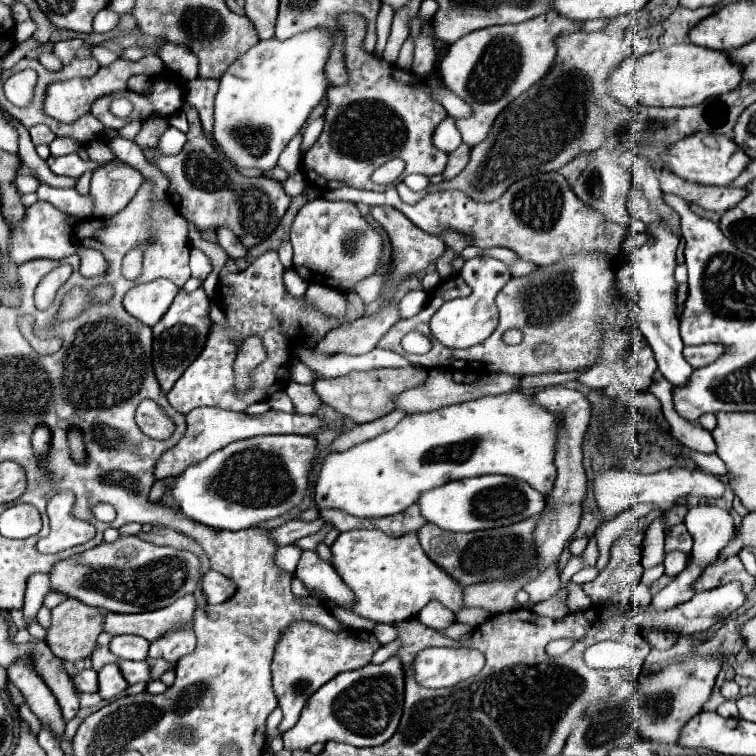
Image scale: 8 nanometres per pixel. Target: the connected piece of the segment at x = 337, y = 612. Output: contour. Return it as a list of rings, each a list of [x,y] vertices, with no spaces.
[[[343,607],[335,608],[332,612],[338,620],[346,624],[347,628],[352,630],[368,630],[368,632],[372,632],[378,624],[374,621],[356,616],[356,614],[350,612],[350,610],[346,610]]]

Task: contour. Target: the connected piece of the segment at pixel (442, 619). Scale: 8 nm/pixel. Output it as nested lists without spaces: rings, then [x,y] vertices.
[[[432,600],[428,606],[420,611],[418,620],[434,630],[446,630],[450,624],[456,622],[456,616],[446,606]]]

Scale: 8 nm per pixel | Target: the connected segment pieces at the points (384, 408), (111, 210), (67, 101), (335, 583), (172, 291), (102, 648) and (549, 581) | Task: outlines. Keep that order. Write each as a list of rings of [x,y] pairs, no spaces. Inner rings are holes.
[[[420,366],[382,368],[382,370],[370,370],[370,372],[352,372],[348,376],[340,376],[340,378],[318,380],[314,384],[314,390],[324,404],[332,406],[336,412],[350,418],[352,422],[364,424],[364,422],[372,422],[372,420],[392,412],[394,410],[392,394],[398,394],[400,390],[408,390],[412,386],[418,386],[420,382],[424,382],[426,376],[428,376],[428,370],[424,370]]]
[[[110,160],[96,168],[90,184],[90,194],[94,200],[92,214],[96,218],[110,218],[124,210],[138,192],[142,180],[142,174],[124,162]]]
[[[144,56],[138,62],[128,62],[128,60],[116,60],[112,66],[104,66],[98,68],[98,72],[94,76],[88,78],[72,78],[72,80],[64,80],[64,82],[52,82],[46,90],[46,98],[44,98],[44,112],[60,122],[74,122],[76,118],[80,118],[82,114],[90,112],[92,102],[98,98],[98,94],[112,94],[112,92],[120,92],[126,88],[126,82],[132,74],[158,74],[162,72],[164,62],[158,56]]]
[[[314,550],[302,552],[296,566],[296,578],[300,578],[304,586],[316,596],[336,598],[340,604],[346,602],[346,606],[348,602],[352,602],[352,592],[344,586],[342,578]]]
[[[154,280],[148,284],[136,284],[122,300],[128,314],[146,326],[156,326],[172,306],[178,288],[168,280]]]
[[[100,634],[98,640],[96,640],[96,646],[94,646],[94,652],[90,656],[92,660],[92,668],[98,672],[102,666],[106,664],[112,664],[112,662],[118,662],[118,658],[108,650],[108,644],[110,644],[112,636],[110,634]]]
[[[552,564],[542,574],[538,574],[536,580],[528,582],[526,592],[530,594],[532,604],[538,604],[538,602],[544,602],[544,600],[556,596],[560,590],[566,590],[566,588],[570,590],[570,586],[562,586],[558,570],[556,570],[556,564]]]

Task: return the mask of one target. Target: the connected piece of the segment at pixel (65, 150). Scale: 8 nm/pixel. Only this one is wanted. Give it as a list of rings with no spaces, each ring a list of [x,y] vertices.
[[[57,137],[49,148],[51,156],[62,156],[76,153],[81,148],[81,144],[69,137]]]

